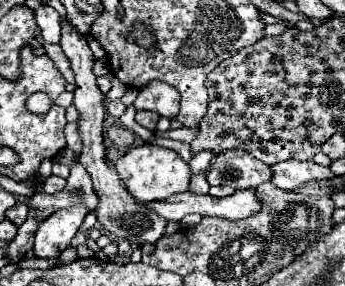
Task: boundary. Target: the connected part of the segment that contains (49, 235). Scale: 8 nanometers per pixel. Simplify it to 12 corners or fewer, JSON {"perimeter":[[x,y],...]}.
{"perimeter":[[83,203],[59,209],[35,233],[37,257],[59,257],[85,215]]}

